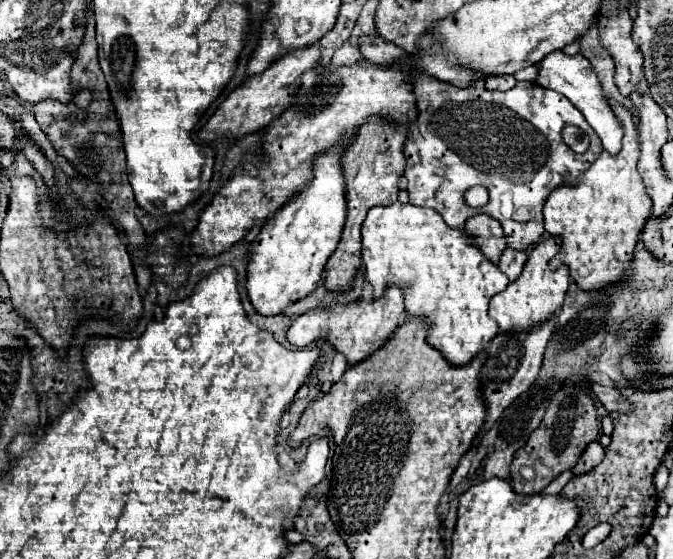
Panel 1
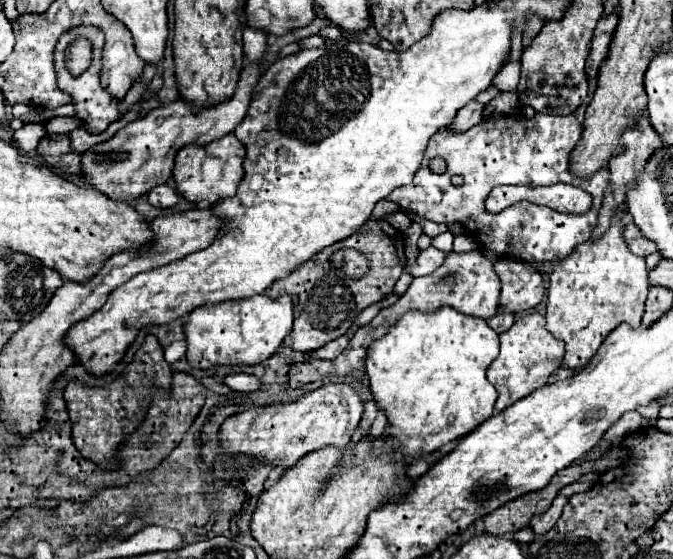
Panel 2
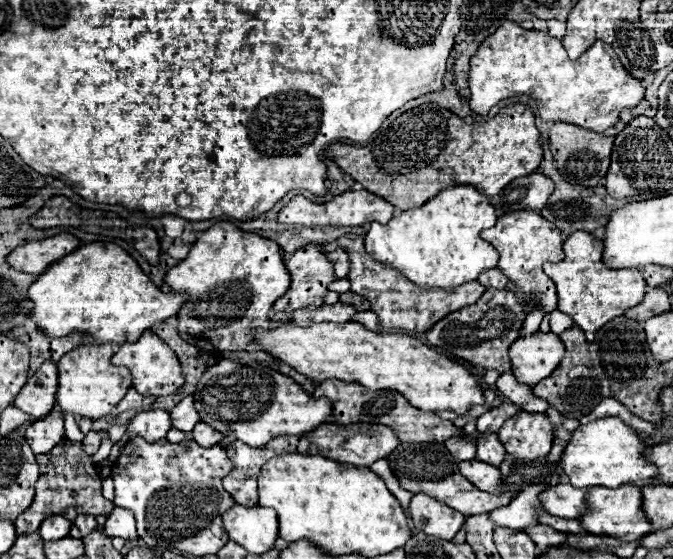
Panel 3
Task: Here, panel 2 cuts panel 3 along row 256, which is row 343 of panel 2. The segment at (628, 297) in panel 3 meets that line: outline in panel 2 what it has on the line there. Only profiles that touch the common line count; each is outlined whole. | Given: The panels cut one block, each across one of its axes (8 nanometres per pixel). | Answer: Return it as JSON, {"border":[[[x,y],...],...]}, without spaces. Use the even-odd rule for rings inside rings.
{"border":[[[618,210],[612,216],[612,226],[608,228],[608,232],[598,238],[598,240],[588,240],[580,246],[576,246],[576,250],[566,256],[564,260],[560,260],[560,264],[554,268],[554,272],[550,274],[550,288],[548,288],[548,302],[546,302],[546,330],[562,340],[566,344],[566,352],[562,356],[560,366],[562,368],[570,368],[574,372],[582,370],[592,356],[596,354],[596,350],[600,348],[600,344],[604,342],[604,338],[622,322],[630,324],[632,328],[640,326],[642,314],[644,314],[644,302],[648,296],[648,270],[646,270],[646,262],[640,256],[634,256],[622,236],[622,216],[626,212]]]}

